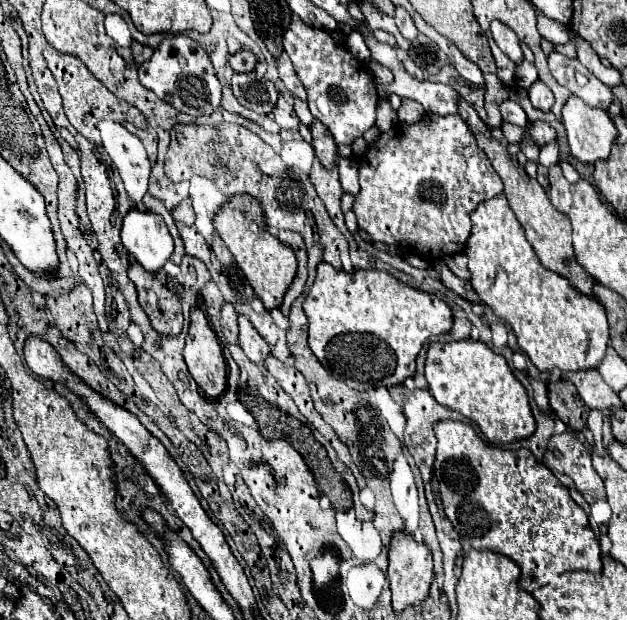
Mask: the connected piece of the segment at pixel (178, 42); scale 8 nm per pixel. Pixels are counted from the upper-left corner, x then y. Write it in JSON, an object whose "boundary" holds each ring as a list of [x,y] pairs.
{"boundary":[[[186,35],[166,37],[154,51],[152,59],[140,65],[138,77],[146,89],[154,91],[160,99],[164,99],[182,113],[200,117],[200,115],[210,115],[220,107],[222,87],[214,73],[210,57],[196,41],[192,41]]]}

